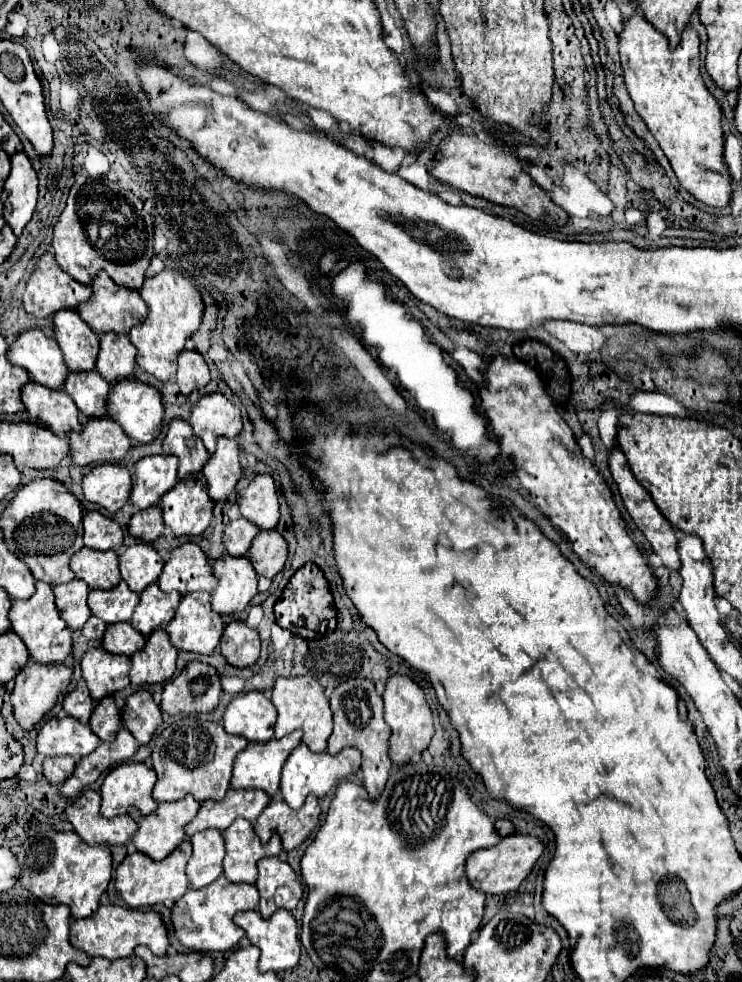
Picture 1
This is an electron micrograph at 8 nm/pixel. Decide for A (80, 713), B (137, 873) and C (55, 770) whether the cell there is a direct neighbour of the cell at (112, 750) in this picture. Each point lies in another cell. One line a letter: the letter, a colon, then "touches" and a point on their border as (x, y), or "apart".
A: apart
B: apart
C: touches (71, 774)

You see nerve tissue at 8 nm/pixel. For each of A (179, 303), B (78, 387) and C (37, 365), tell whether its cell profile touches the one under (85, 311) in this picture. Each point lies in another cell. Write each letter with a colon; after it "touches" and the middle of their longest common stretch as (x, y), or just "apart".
A: touches (147, 312)
B: apart
C: apart

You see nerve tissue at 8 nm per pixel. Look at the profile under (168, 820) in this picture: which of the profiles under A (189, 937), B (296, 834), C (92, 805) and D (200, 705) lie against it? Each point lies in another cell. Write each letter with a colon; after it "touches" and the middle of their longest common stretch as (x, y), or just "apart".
A: apart
B: apart
C: touches (136, 825)
D: apart

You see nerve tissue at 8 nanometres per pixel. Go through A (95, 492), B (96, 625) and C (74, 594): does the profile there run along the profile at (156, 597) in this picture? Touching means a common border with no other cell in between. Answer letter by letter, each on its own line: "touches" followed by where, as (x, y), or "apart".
A: apart
B: apart
C: apart

